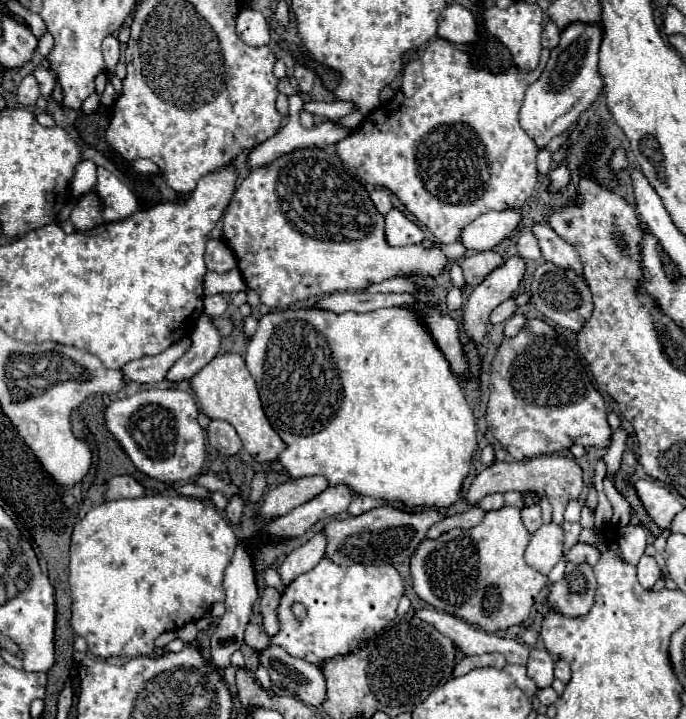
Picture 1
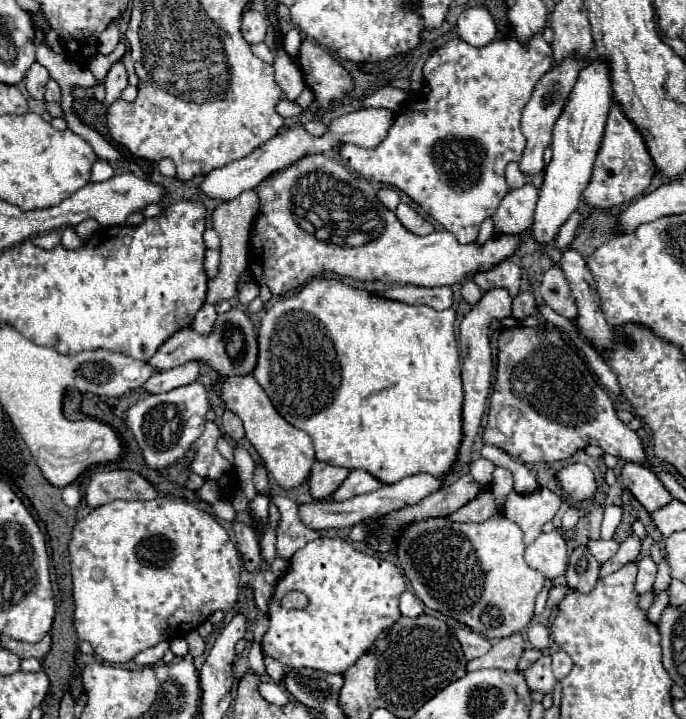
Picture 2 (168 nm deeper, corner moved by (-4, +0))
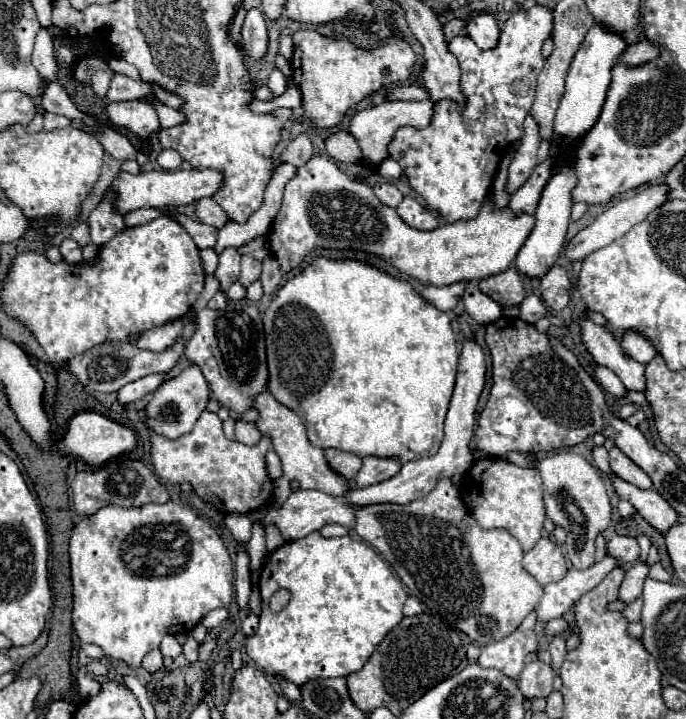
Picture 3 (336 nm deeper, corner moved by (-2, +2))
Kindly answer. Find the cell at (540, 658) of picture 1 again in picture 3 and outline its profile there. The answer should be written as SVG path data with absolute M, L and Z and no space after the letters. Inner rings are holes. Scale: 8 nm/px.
M535 661L525 665L523 673L519 675L519 689L527 699L547 697L553 691L553 679L553 669L543 661Z

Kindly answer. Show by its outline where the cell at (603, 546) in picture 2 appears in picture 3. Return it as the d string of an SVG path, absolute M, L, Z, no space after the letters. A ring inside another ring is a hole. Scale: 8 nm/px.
M615 535L609 545L607 551L611 557L623 561L623 563L635 563L639 559L639 545L635 537L625 537L625 535Z

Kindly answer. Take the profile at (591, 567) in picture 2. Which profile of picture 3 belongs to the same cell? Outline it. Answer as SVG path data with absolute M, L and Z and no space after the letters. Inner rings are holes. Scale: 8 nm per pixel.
M559 451L545 457L539 463L543 479L543 503L545 517L567 531L567 557L575 569L587 569L593 565L595 539L611 523L611 503L605 491L605 483L599 471L581 455L571 451Z

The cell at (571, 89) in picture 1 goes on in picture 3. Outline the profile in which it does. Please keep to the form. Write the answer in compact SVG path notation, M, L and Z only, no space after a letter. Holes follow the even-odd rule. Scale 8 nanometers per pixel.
M533 117L525 119L525 135L521 137L521 147L515 151L509 173L507 173L507 193L515 193L533 173L533 167L537 165L537 149L539 149L541 137L539 137L539 125L535 125Z

